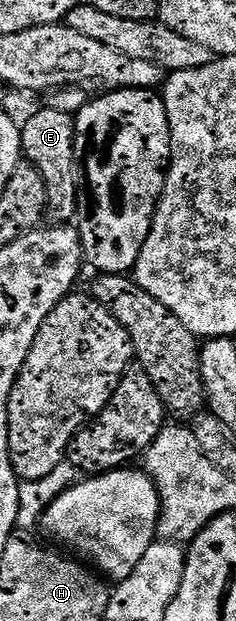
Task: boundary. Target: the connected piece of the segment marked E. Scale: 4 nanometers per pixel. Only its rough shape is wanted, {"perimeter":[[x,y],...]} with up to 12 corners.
{"perimeter":[[42,108],[22,123],[23,153],[47,185],[49,218],[81,201],[75,120]]}

